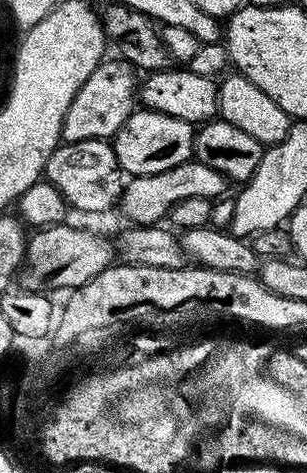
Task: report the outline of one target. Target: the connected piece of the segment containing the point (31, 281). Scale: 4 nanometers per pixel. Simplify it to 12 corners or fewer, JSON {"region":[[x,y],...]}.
{"region":[[70,223],[28,238],[24,288],[72,291],[114,260]]}

